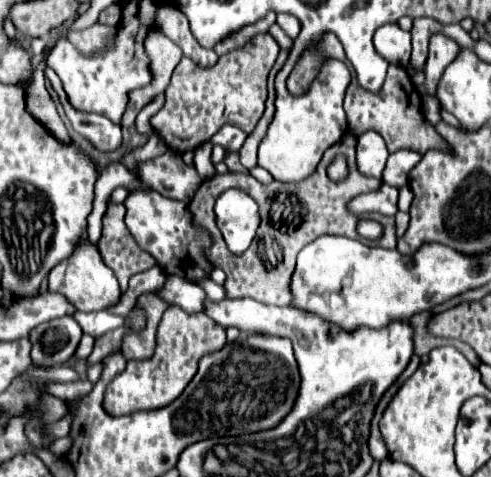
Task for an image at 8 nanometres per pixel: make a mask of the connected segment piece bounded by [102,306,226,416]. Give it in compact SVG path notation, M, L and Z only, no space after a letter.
M168 306L156 332L154 356L150 360L130 360L126 368L118 376L114 376L114 380L106 386L102 408L110 416L164 408L166 404L174 402L190 384L192 376L198 372L200 358L222 350L224 344L226 330L210 320L204 312L186 314L178 306Z

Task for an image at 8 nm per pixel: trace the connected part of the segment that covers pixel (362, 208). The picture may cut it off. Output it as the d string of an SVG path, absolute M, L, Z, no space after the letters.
M382 184L378 190L360 194L348 202L348 212L360 216L364 212L380 212L384 216L394 216L398 212L398 188Z

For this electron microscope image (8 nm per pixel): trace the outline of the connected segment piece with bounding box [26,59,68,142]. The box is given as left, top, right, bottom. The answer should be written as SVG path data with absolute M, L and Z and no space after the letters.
M46 59L42 60L34 74L34 88L30 92L30 98L26 98L26 108L28 112L38 120L42 122L44 126L50 128L50 132L60 140L60 142L68 142L68 132L56 112L56 106L50 98L50 94L46 92L45 87L45 68L47 66Z

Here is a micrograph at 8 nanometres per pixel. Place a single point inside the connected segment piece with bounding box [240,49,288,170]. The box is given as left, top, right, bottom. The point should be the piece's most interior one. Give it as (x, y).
(248, 154)

